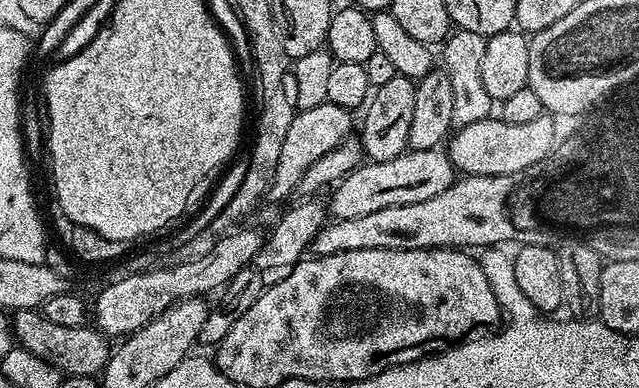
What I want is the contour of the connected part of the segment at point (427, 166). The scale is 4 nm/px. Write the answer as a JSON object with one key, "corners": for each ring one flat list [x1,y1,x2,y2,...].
{"corners":[[439,148,408,149,401,156,384,162,367,160,346,174,330,191,329,214,332,219,353,220,353,216,366,216,369,212,377,212,393,204,417,204,437,196,437,192,445,192,445,188,449,188,456,178,457,171,450,153]]}

